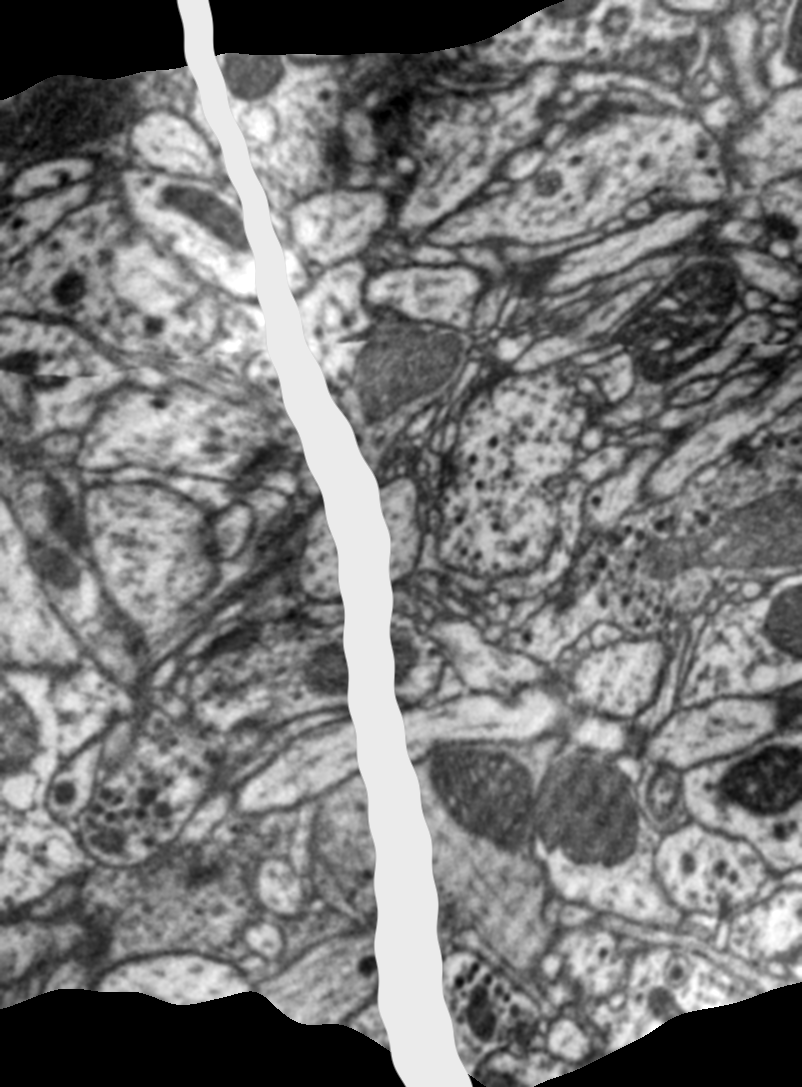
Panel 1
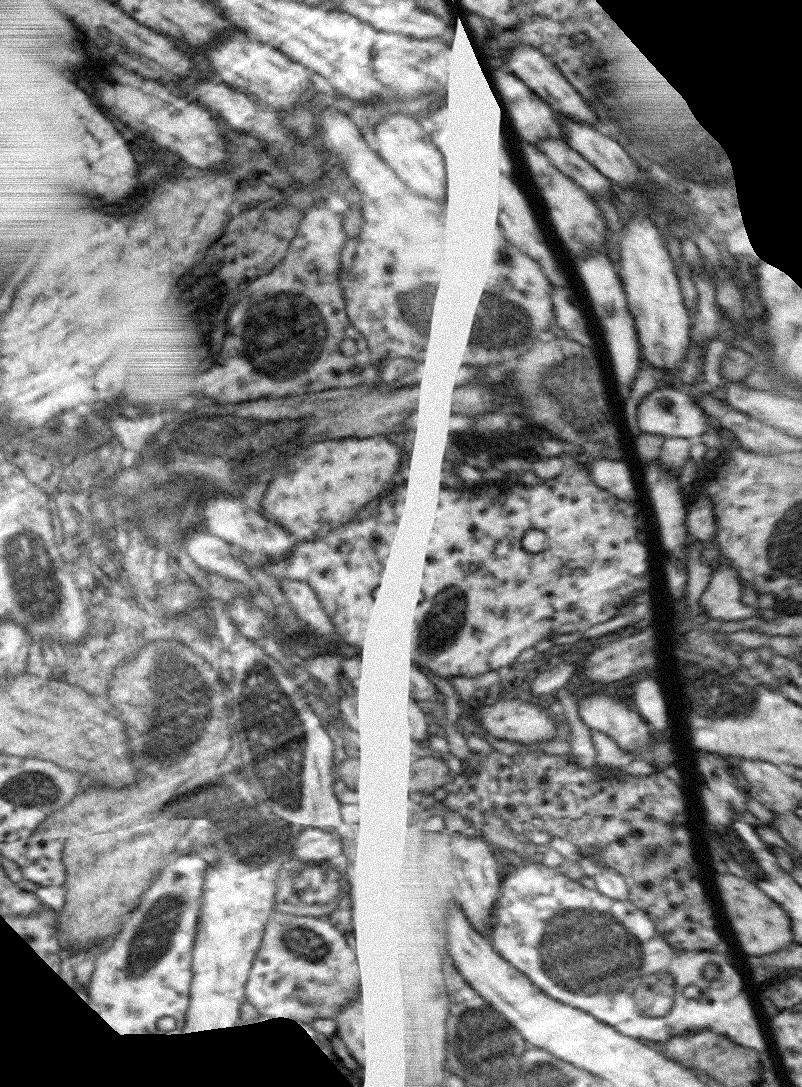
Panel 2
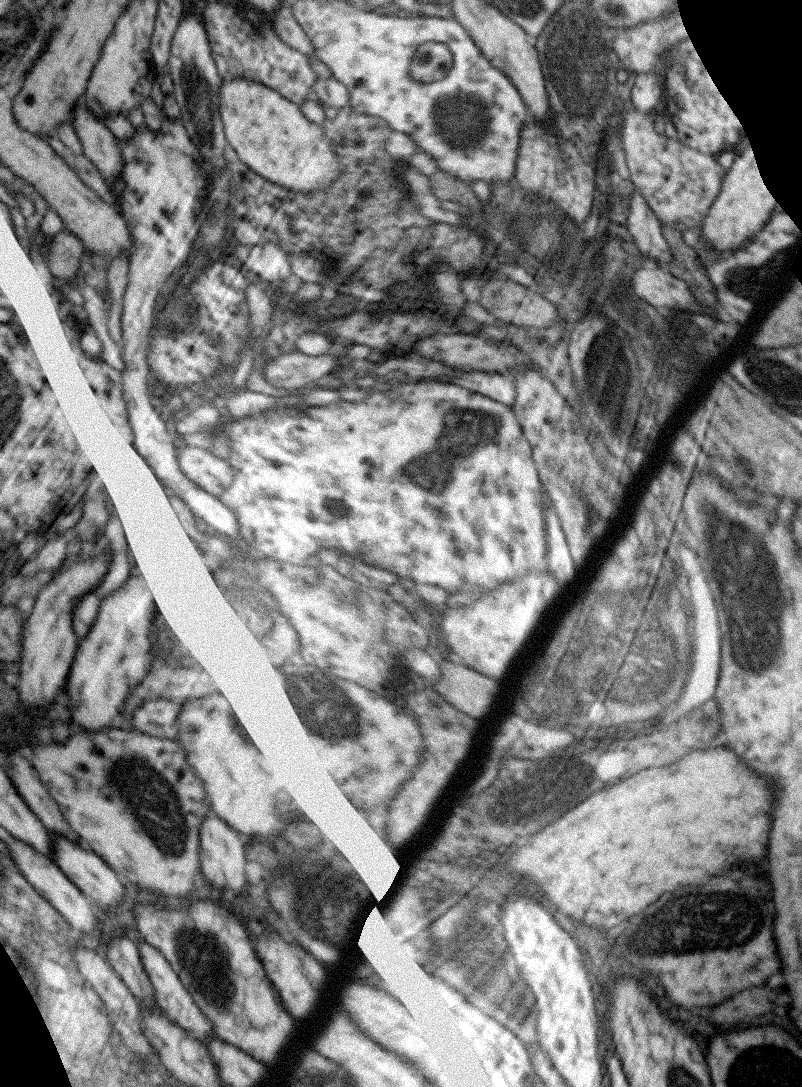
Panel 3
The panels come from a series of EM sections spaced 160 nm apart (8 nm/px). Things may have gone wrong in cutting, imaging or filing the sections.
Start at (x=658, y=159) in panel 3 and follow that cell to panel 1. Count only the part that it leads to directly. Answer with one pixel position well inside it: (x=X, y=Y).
(x=694, y=867)

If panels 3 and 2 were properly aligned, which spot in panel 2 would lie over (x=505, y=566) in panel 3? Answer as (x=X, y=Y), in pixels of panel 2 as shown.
(x=353, y=539)

